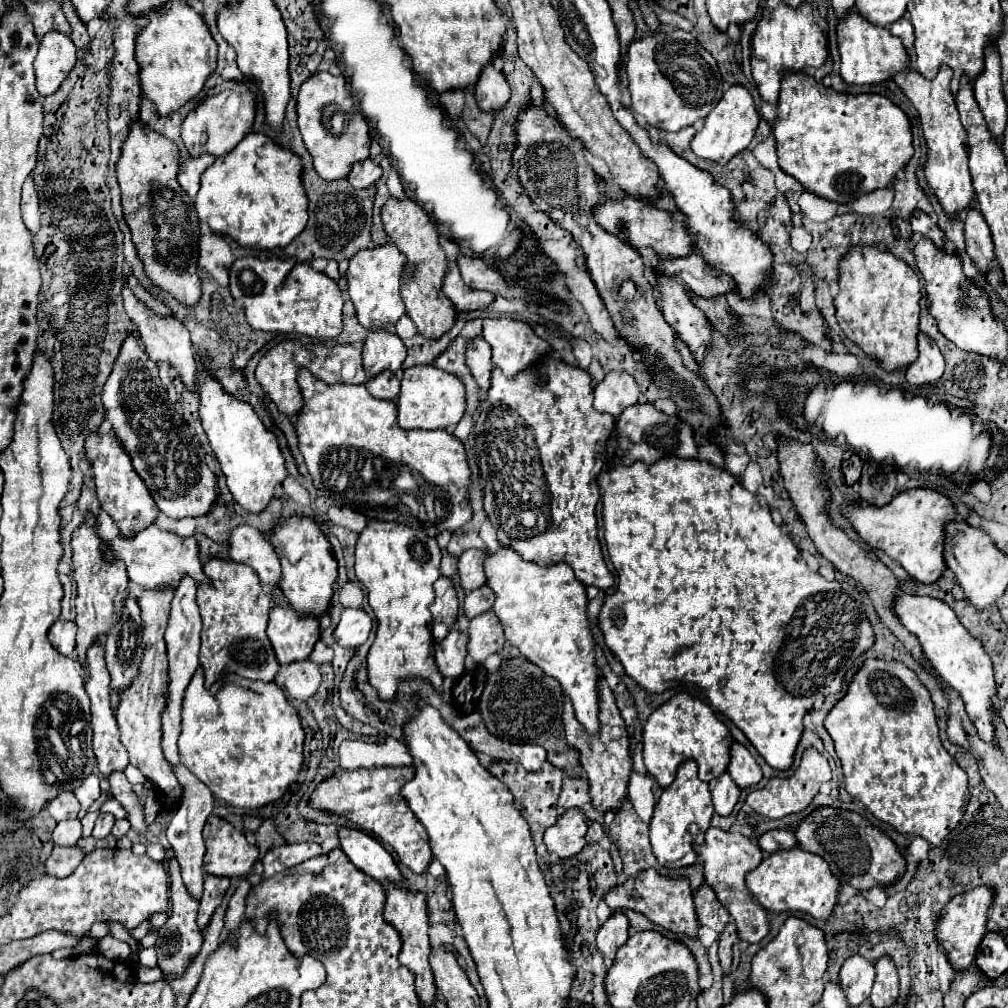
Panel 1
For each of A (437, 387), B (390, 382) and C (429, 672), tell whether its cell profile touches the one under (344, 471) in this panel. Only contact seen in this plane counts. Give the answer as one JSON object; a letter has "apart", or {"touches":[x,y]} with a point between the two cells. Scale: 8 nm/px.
{"A":{"touches":[414,429]},"B":{"touches":[377,397]},"C":{"touches":[404,525]}}

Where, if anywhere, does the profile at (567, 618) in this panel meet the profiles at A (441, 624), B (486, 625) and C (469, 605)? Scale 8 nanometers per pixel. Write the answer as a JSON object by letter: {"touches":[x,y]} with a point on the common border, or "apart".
{"A":"apart","B":{"touches":[502,626]},"C":{"touches":[493,595]}}

